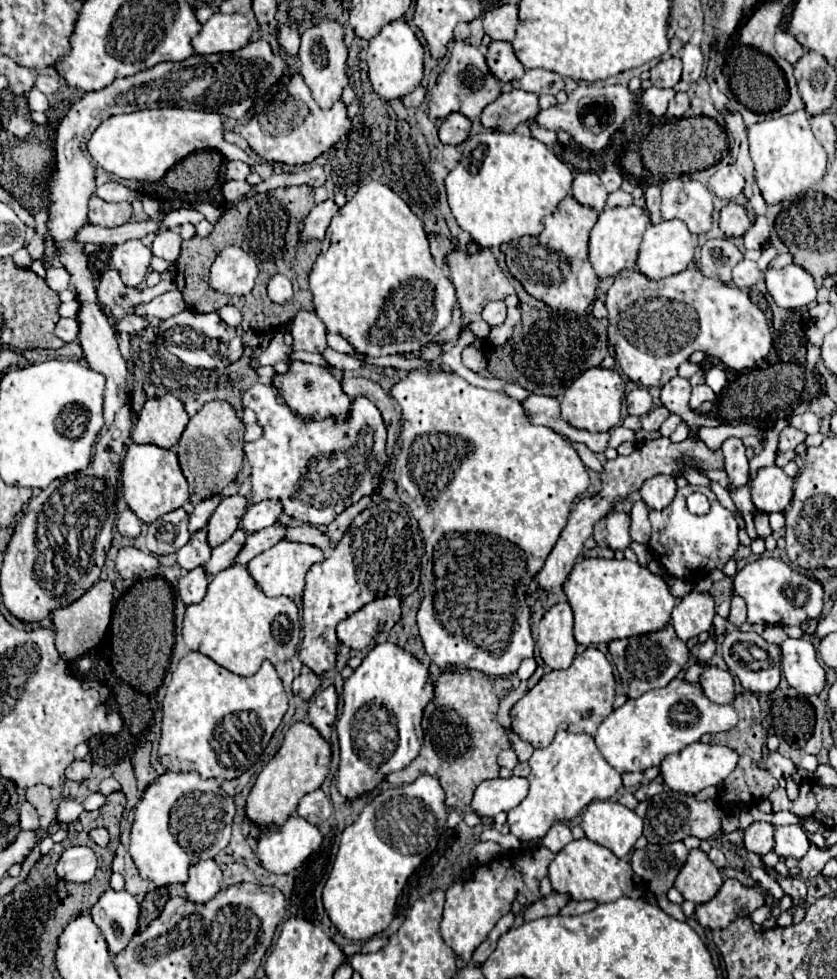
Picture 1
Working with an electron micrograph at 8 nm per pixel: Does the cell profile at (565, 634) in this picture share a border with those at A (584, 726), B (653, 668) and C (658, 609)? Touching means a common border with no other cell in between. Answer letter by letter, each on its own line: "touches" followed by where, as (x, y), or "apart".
A: touches (563, 668)
B: apart
C: touches (572, 620)

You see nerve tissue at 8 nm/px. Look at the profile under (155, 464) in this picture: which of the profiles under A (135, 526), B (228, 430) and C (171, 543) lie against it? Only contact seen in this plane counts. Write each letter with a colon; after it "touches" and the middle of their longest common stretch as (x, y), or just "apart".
A: touches (134, 513)
B: touches (183, 473)
C: touches (163, 514)

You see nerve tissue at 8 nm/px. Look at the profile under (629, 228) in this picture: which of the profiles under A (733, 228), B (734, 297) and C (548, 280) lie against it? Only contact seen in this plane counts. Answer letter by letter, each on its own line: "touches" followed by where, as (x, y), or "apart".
A: apart
B: touches (623, 270)
C: touches (587, 249)

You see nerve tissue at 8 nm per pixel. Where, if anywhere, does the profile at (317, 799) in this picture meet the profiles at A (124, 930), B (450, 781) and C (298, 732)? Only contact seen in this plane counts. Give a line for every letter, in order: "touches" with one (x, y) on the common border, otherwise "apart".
A: apart
B: apart
C: touches (303, 796)

